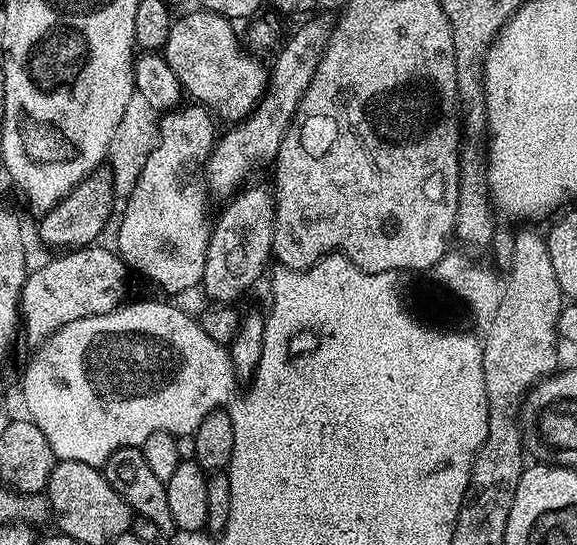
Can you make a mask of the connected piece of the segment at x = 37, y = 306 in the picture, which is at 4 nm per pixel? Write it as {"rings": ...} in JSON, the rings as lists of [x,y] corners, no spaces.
{"rings":[[[101,243],[85,246],[84,249],[75,249],[62,252],[54,261],[41,265],[37,270],[30,272],[25,279],[25,286],[21,292],[21,324],[23,337],[30,341],[33,347],[41,344],[50,337],[59,327],[73,323],[75,319],[83,319],[91,315],[103,315],[118,308],[126,300],[125,273],[127,266],[112,248],[104,249]]]}

